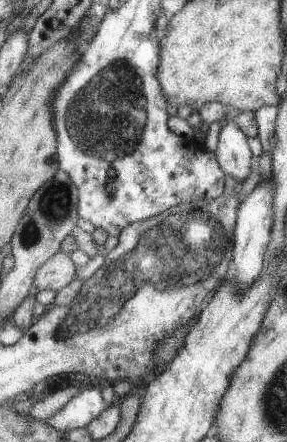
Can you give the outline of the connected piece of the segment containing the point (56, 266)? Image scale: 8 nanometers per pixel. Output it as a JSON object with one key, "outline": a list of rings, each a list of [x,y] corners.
{"outline":[[[57,252],[38,271],[35,285],[40,290],[58,292],[75,279],[75,265],[70,255]]]}

